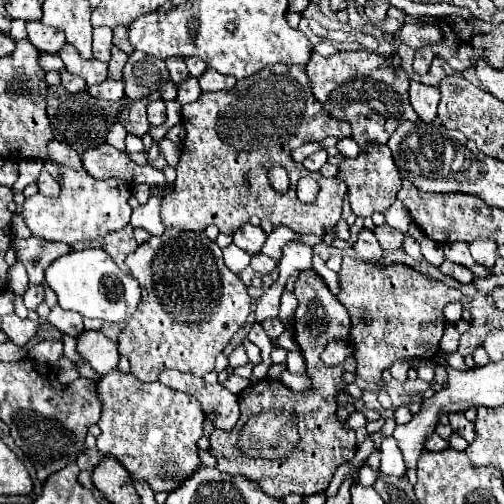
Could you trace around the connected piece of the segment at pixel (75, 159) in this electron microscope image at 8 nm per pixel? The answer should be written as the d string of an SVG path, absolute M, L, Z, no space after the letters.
M52 140L48 144L48 158L66 166L66 168L74 168L74 170L80 170L82 168L82 162L80 162L80 154L74 152L70 146L62 144L62 142L56 142Z

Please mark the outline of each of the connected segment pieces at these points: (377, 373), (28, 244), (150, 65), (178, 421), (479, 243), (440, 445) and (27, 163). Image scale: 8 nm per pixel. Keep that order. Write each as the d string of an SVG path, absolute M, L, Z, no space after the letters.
M348 256L342 260L338 284L342 292L336 298L344 304L350 318L356 318L362 310L368 310L370 322L364 326L352 324L350 336L344 340L330 340L322 352L322 362L326 366L338 366L352 356L358 364L358 376L366 382L380 382L382 372L396 360L432 360L440 352L438 342L444 334L446 320L442 306L462 298L462 292L456 288L432 278L418 278L418 272L408 266L376 268Z
M30 236L28 240L14 238L12 246L14 246L18 258L22 260L22 264L26 266L30 284L42 284L44 270L52 264L52 260L70 252L70 246L66 246L66 244L50 244L46 240L38 240L34 236Z
M134 50L124 66L124 92L128 98L146 98L168 82L168 68L162 60Z
M112 370L110 374L102 376L96 392L98 400L102 400L102 414L98 420L102 434L98 436L98 450L106 456L114 456L128 470L132 480L148 482L154 492L172 492L202 466L198 440L204 436L204 412L194 396L172 390L160 382L138 384L132 374L122 374L120 370Z
M478 238L470 244L470 252L472 252L472 258L484 266L486 270L492 270L494 268L494 260L496 260L496 244L492 240L484 240L484 238Z
M436 432L432 436L426 438L426 444L424 444L424 450L430 450L430 452L440 452L440 450L446 450L448 444L444 438L440 438Z
M22 160L22 162L18 164L20 176L18 176L16 184L12 186L12 192L18 194L18 192L22 192L28 184L36 182L36 178L38 178L42 166L44 166L44 160Z

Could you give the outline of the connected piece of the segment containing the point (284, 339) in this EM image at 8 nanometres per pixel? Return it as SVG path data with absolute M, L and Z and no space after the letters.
M288 330L274 340L274 346L276 348L286 348L286 350L300 350L298 344L296 344L296 340L294 340L294 334L288 332Z

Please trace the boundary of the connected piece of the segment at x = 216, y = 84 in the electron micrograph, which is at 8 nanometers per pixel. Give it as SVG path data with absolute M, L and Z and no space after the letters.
M206 70L200 78L198 78L198 82L200 82L200 88L202 88L202 92L216 92L216 90L230 90L234 84L236 84L236 80L234 80L234 76L224 76L224 74L218 74L218 72L214 72L214 70Z

